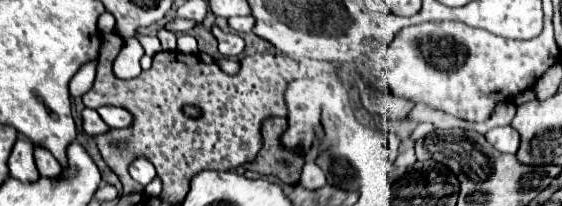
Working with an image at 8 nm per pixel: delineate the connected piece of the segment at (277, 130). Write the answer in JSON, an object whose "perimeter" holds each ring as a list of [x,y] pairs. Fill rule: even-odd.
{"perimeter":[[[266,118],[262,122],[262,150],[246,170],[262,176],[276,176],[284,184],[296,184],[304,158],[280,148],[280,134],[286,130],[286,118]]]}

